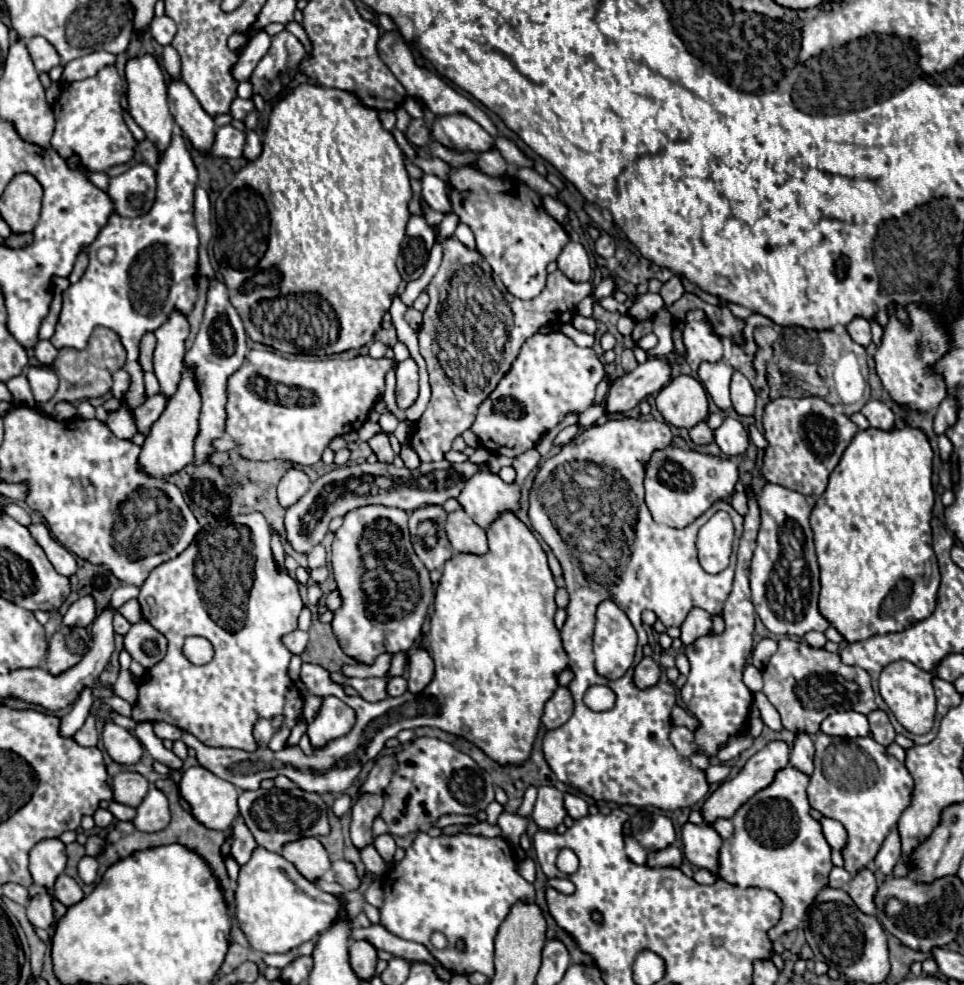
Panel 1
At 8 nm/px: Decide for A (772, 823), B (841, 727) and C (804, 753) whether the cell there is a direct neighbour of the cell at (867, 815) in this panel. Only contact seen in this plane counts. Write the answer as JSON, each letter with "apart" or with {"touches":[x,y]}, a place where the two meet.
{"A":{"touches":[807,793]},"B":{"touches":[844,736]},"C":{"touches":[814,756]}}

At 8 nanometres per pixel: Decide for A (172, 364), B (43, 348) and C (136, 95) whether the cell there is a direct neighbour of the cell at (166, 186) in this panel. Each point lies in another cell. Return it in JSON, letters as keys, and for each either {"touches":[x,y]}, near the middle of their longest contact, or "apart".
{"A":{"touches":[169,315]},"B":{"touches":[53,345]},"C":{"touches":[169,144]}}

